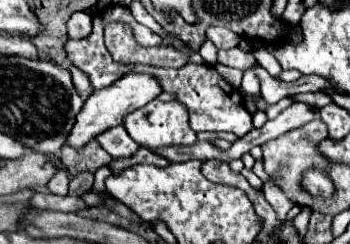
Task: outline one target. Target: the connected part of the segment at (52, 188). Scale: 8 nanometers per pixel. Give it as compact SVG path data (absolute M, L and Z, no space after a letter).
M57 170L57 174L49 180L49 192L51 194L65 196L67 194L67 188L69 188L69 172Z

